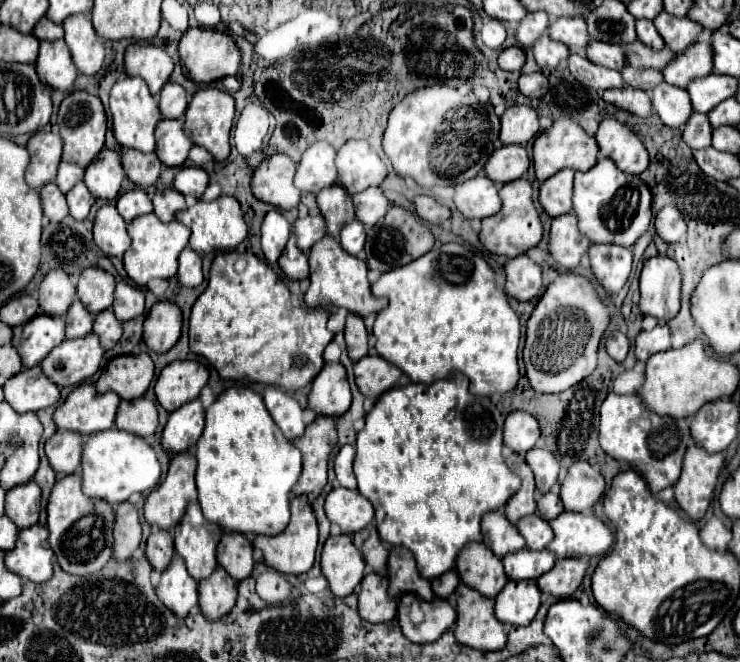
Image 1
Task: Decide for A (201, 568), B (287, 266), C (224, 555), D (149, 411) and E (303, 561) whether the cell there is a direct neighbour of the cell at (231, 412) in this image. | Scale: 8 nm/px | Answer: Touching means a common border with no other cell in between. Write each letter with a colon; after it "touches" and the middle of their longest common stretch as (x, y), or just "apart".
A: touches (207, 518)
B: apart
C: touches (235, 531)
D: apart
E: touches (285, 526)

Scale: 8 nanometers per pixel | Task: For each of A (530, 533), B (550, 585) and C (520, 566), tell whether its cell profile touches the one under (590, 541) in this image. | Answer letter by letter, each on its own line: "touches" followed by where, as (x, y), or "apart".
A: touches (553, 534)
B: touches (573, 557)
C: touches (552, 552)

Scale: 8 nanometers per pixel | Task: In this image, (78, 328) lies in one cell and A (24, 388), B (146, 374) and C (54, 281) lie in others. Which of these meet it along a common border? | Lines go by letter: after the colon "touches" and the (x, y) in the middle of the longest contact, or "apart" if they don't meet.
A: apart
B: apart
C: touches (68, 307)

